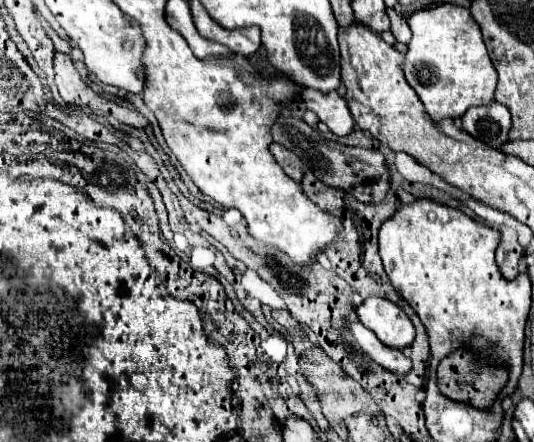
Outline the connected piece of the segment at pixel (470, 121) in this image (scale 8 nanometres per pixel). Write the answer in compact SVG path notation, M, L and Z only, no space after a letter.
M497 101L487 107L471 107L461 117L461 129L467 131L471 137L499 149L509 137L511 115L509 109Z

